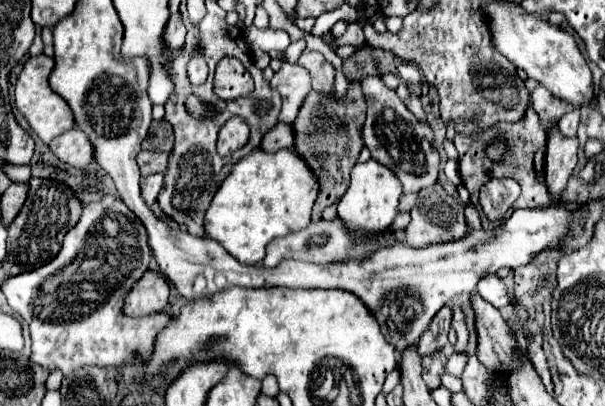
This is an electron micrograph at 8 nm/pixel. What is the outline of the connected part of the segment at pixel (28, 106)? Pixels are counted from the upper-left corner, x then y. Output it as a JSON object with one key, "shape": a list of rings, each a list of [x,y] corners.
{"shape":[[[44,54],[30,56],[18,76],[18,82],[16,82],[16,108],[22,112],[22,116],[30,124],[30,128],[38,134],[38,138],[44,144],[50,144],[56,136],[74,128],[74,116],[70,114],[68,104],[58,94],[54,94],[48,86],[48,76],[50,76],[52,68],[54,68],[52,58],[48,58]]]}

